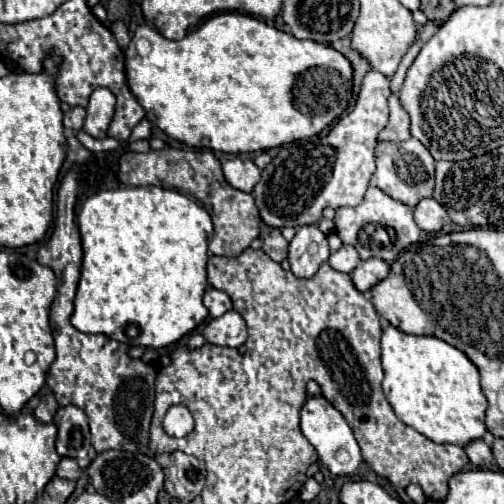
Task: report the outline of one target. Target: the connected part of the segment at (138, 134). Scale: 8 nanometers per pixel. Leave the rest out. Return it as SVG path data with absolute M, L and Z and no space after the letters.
M143 118L143 122L139 122L139 126L135 126L135 130L131 132L131 138L129 140L141 140L141 138L151 138L151 120L149 118Z

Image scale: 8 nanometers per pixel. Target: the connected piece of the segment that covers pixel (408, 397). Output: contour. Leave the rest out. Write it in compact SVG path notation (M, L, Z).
M385 326L381 336L381 362L383 362L383 392L393 406L395 414L419 434L429 438L435 444L455 444L467 446L469 442L483 438L487 432L485 428L485 412L487 412L487 398L479 384L479 370L477 366L455 346L435 338L435 336L411 336L403 334L395 326Z

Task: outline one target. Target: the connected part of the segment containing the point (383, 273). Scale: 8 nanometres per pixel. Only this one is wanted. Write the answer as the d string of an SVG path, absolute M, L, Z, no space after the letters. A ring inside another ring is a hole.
M369 258L369 260L361 262L353 270L351 278L353 278L353 284L357 286L357 290L369 292L377 282L381 282L383 278L387 278L389 272L391 272L391 268L389 268L387 262L383 262L381 258Z

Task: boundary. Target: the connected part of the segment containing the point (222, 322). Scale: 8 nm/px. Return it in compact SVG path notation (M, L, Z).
M227 310L223 316L207 322L203 336L207 342L217 346L239 348L247 340L247 324L237 310Z

